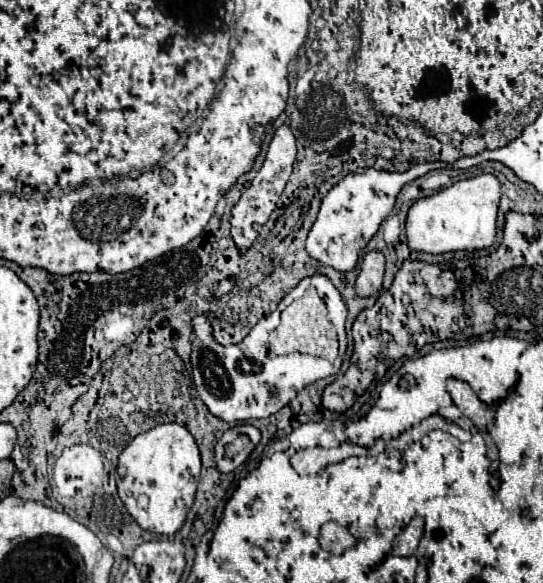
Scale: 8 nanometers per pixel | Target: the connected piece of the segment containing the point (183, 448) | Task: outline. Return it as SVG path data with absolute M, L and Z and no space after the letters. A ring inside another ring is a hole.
M176 423L156 425L132 439L120 453L118 465L126 469L124 477L118 479L118 495L132 519L156 535L170 537L178 533L194 503L200 481L200 451L188 429Z

